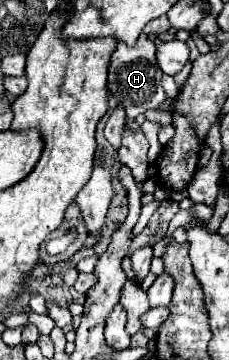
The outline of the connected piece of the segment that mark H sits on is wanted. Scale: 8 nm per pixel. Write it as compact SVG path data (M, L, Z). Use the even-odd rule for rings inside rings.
M141 35L133 47L119 43L115 53L111 55L111 67L109 67L109 93L115 97L127 111L127 119L135 119L143 111L157 109L165 101L165 93L161 87L161 69L157 67L155 59L155 43Z

